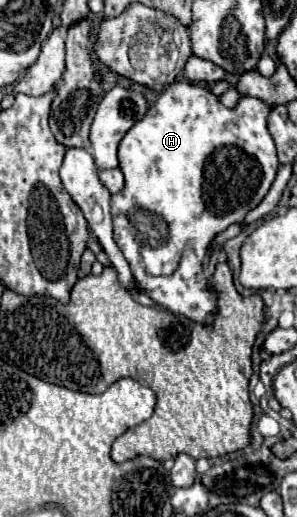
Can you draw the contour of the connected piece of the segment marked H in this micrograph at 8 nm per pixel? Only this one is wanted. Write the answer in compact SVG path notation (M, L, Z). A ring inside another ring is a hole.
M188 81L172 83L164 91L146 117L124 135L118 147L126 185L120 193L112 195L114 241L130 263L138 287L158 307L172 315L184 315L198 325L208 325L206 317L218 311L218 293L212 289L202 267L208 245L230 225L244 223L246 213L264 199L278 171L276 147L268 133L270 109L254 97L242 97L234 109L228 109L208 87Z

